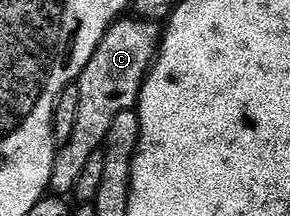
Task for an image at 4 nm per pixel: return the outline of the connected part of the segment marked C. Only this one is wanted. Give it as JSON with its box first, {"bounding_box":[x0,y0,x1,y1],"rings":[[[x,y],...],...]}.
{"bounding_box":[49,16,162,195],"rings":[[[122,16],[109,27],[75,83],[81,94],[79,116],[75,116],[75,129],[66,142],[60,143],[53,160],[49,190],[54,195],[72,195],[83,167],[87,165],[87,160],[91,160],[91,152],[102,149],[115,116],[134,109],[140,103],[145,75],[157,61],[162,33],[158,23],[146,22],[136,16]]]}

